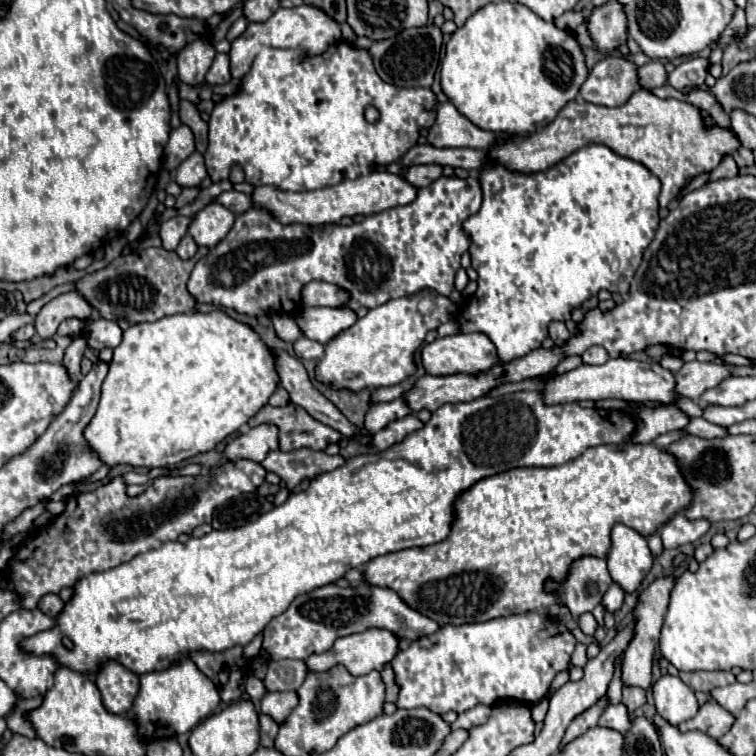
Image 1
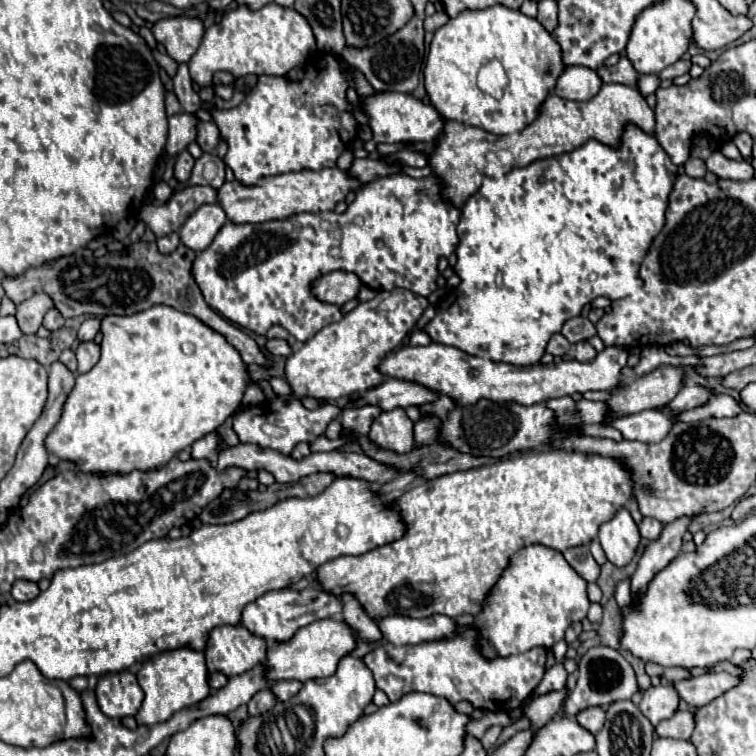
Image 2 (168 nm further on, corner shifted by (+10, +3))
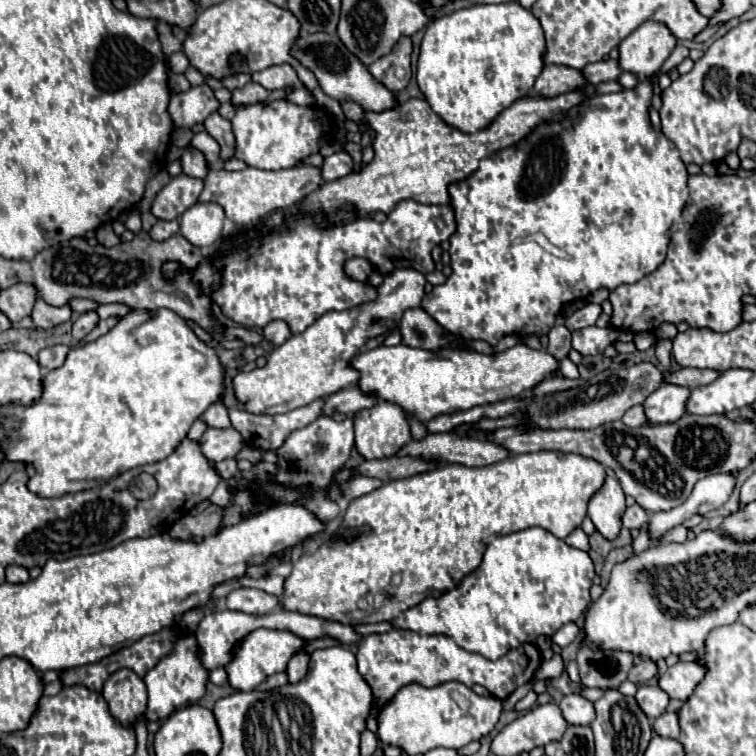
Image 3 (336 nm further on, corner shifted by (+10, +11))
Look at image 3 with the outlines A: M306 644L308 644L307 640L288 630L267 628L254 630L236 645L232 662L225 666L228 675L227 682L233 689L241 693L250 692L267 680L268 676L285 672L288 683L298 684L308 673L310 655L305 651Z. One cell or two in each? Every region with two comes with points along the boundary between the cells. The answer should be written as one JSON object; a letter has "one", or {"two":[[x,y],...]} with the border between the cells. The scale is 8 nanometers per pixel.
{"A":{"two":[[305,651],[297,652],[287,662],[285,671]]}}

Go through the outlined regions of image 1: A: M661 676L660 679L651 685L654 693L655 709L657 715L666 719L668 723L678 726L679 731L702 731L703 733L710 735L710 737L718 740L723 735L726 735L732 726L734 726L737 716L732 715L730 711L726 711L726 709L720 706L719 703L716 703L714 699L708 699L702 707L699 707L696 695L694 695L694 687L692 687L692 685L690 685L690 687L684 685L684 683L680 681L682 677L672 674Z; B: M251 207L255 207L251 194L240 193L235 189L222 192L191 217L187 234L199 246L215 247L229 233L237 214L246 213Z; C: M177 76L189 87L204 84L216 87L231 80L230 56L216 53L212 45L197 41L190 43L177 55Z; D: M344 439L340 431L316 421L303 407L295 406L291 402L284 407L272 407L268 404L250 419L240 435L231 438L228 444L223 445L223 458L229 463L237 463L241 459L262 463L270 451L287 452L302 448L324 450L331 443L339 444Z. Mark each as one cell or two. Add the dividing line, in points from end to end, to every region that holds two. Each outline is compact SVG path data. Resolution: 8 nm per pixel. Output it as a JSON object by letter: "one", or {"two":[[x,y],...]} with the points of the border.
{"A":{"two":[[699,707],[694,716],[676,725]]},"B":{"two":[[213,202],[220,202],[236,214]]},"C":{"two":[[217,53],[205,73],[205,83]]},"D":{"two":[[247,426],[261,422],[274,424],[279,430],[278,446],[280,449]]}}

